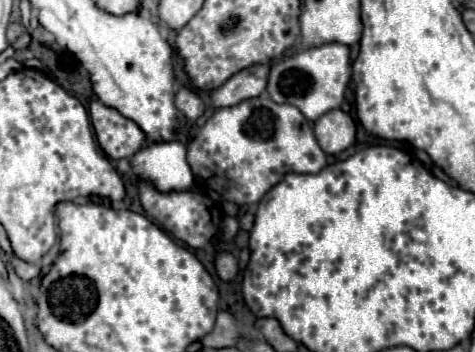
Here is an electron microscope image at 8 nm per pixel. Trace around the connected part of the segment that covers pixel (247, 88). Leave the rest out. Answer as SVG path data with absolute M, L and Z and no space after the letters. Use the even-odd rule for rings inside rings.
M251 66L233 74L223 86L211 92L211 108L235 106L243 100L259 96L267 86L269 66Z

